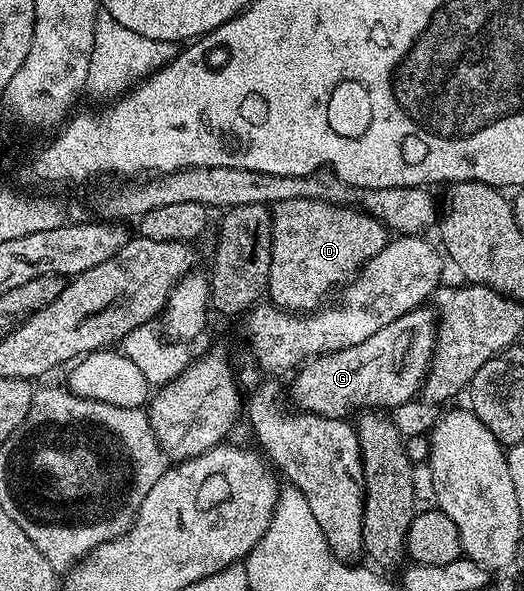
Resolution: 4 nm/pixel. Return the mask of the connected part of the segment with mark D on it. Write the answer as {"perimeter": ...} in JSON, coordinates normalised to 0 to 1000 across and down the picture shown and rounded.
{"perimeter":[[[538,340],[517,354],[517,443],[508,501],[515,514],[550,526],[601,526],[630,489],[660,484],[719,425],[742,411],[742,389],[712,364],[670,347],[605,350],[597,340]]]}

